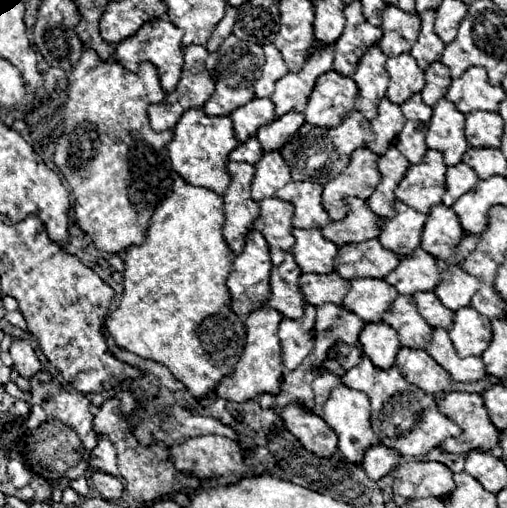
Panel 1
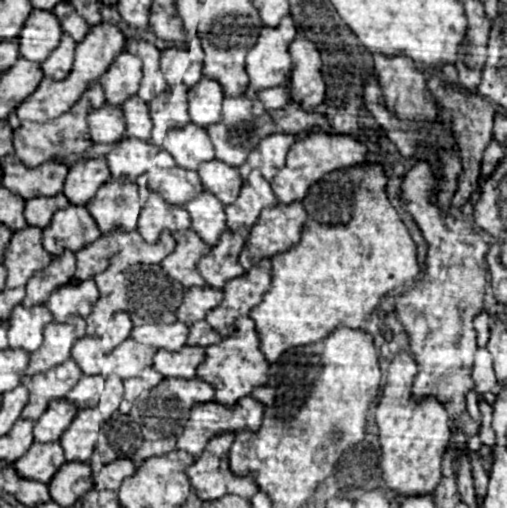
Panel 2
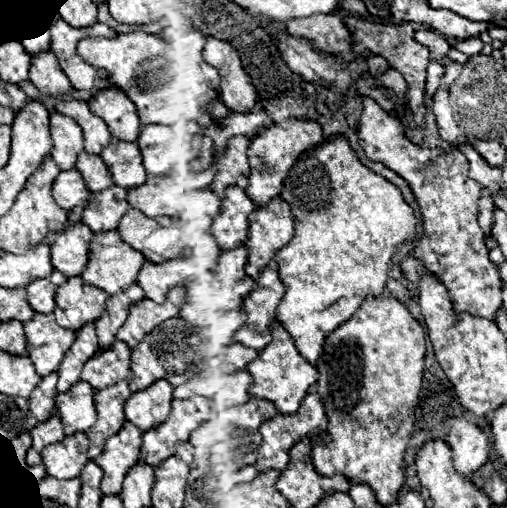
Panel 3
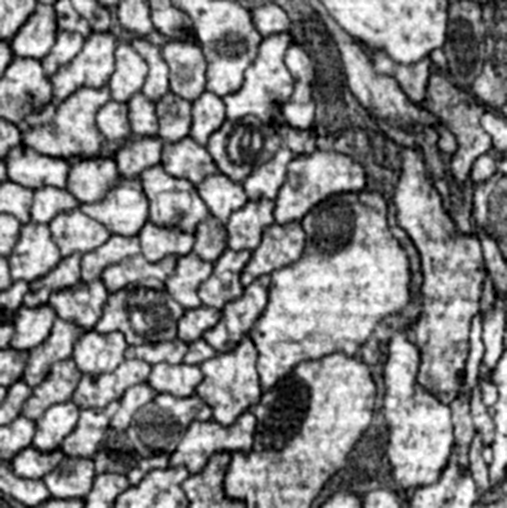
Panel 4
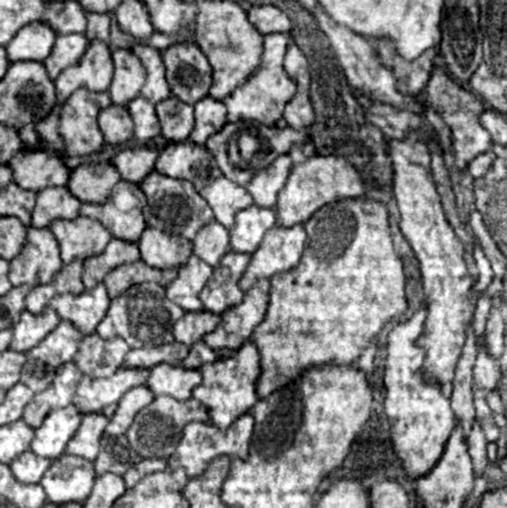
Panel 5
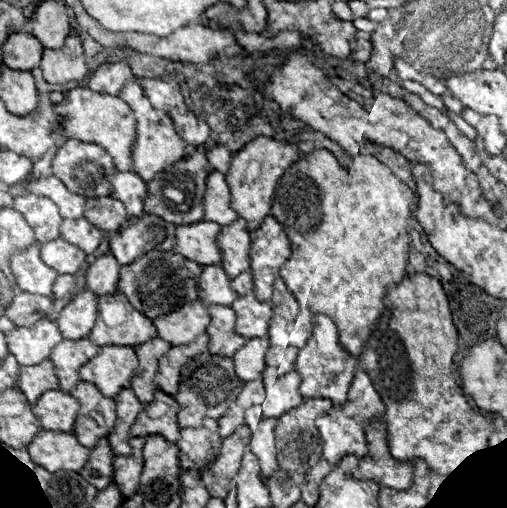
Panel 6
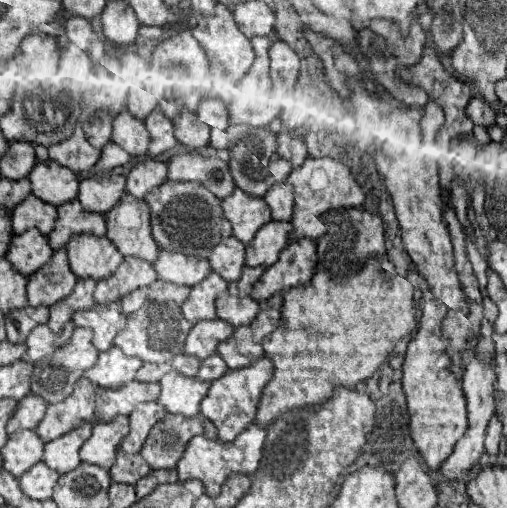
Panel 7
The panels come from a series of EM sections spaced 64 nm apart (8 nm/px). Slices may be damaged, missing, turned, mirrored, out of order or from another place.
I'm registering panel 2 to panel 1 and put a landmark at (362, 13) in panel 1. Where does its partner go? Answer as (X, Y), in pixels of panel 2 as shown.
(25, 400)

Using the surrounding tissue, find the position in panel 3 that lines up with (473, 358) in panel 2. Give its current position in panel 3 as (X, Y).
(497, 269)

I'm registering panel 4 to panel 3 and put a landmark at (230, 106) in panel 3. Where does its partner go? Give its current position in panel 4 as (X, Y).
(289, 114)

